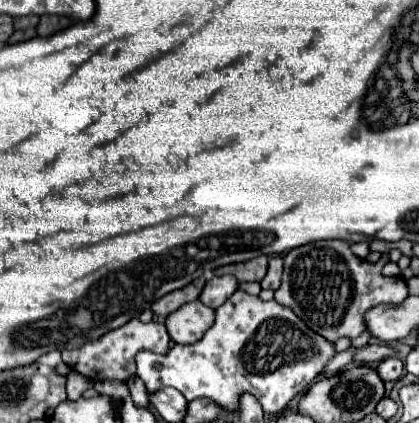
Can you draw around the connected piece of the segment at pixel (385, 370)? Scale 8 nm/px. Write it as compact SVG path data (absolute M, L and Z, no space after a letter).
M387 357L377 365L377 373L383 381L397 381L403 375L403 363L397 357Z

